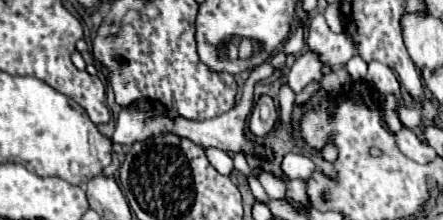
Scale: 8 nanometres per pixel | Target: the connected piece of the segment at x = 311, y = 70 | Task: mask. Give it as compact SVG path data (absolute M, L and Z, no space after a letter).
M307 52L303 56L299 56L295 60L295 64L291 66L289 74L287 74L287 84L291 86L291 90L295 94L299 94L311 80L321 80L321 62L317 58L317 54Z

